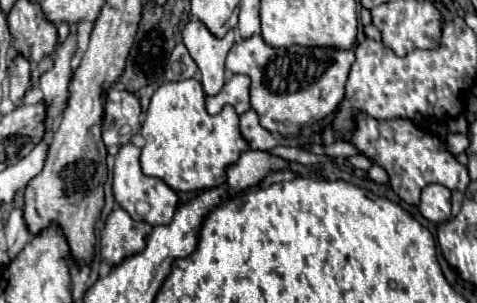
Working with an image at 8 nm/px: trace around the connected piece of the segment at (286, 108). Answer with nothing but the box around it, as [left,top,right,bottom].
[225,36,353,134]

